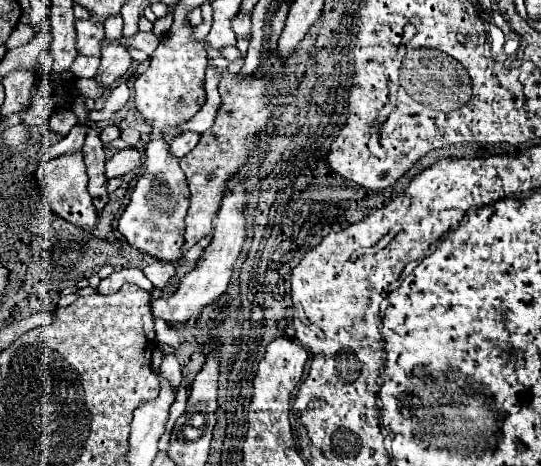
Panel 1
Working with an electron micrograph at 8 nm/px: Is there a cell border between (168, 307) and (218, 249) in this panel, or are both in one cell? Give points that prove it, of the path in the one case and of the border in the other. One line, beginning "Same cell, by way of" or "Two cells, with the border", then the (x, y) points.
Same cell, by way of (199, 285)

